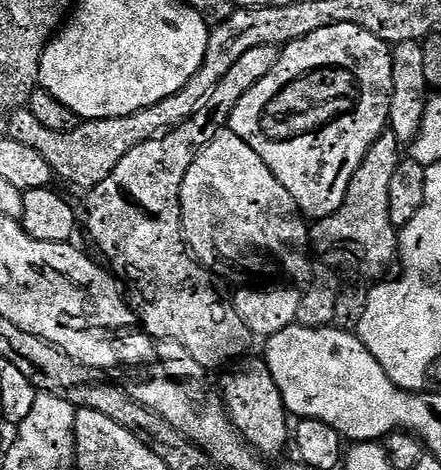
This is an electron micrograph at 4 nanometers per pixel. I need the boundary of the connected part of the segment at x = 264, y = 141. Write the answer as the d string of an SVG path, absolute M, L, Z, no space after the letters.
M356 24L325 26L325 30L317 30L314 34L309 34L297 42L282 45L277 66L273 66L273 70L269 70L269 74L265 74L265 78L261 78L261 82L257 82L257 86L253 86L253 90L249 90L249 94L245 94L245 98L241 98L241 102L237 102L237 106L233 110L229 121L229 130L233 134L237 134L237 138L241 138L241 142L245 142L249 146L253 146L253 150L257 150L261 162L265 162L265 166L269 166L269 170L273 170L277 182L281 182L281 186L285 186L285 190L289 190L293 202L308 221L314 222L321 218L329 218L329 214L336 212L341 206L341 202L345 202L345 190L349 190L349 182L353 182L353 174L357 174L365 154L369 154L373 142L377 142L377 138L388 127L389 106L393 98L393 54L391 49L392 45L377 38L377 34L369 34L369 30Z

